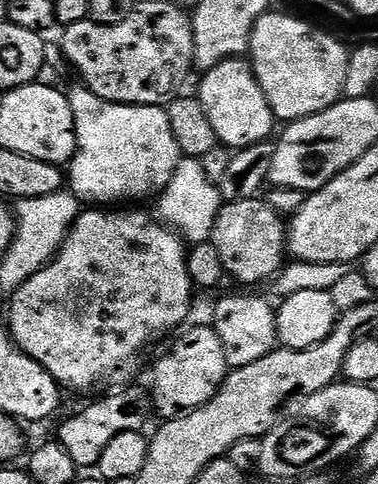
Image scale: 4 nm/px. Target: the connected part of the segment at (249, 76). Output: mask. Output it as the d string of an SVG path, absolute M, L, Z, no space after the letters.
M244 58L229 59L202 74L200 78L201 88L195 91L195 95L201 100L220 146L226 149L244 149L266 142L270 138L269 134L275 126L273 110L271 105L267 105L267 97L263 97L252 66Z

